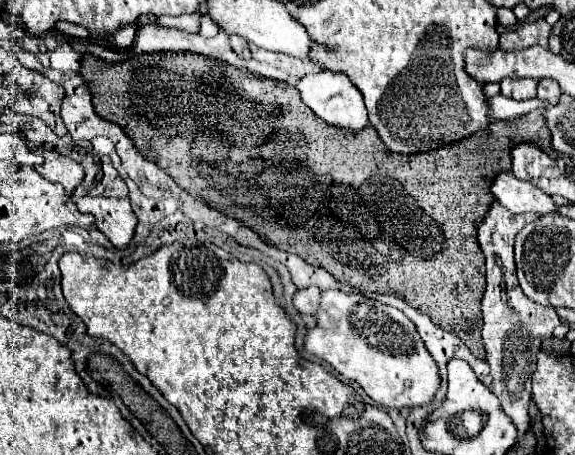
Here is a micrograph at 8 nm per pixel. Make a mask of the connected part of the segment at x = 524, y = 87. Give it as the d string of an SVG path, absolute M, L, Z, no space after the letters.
M503 79L501 93L511 99L531 99L537 95L537 79Z

